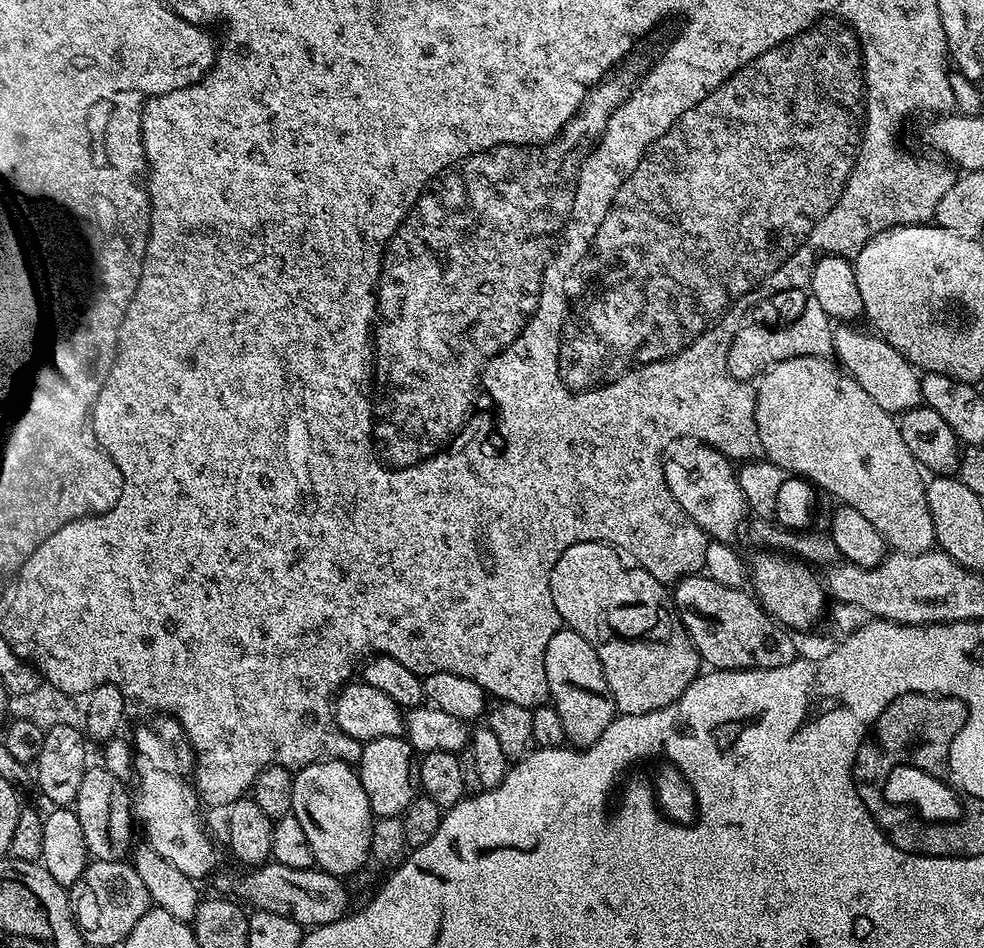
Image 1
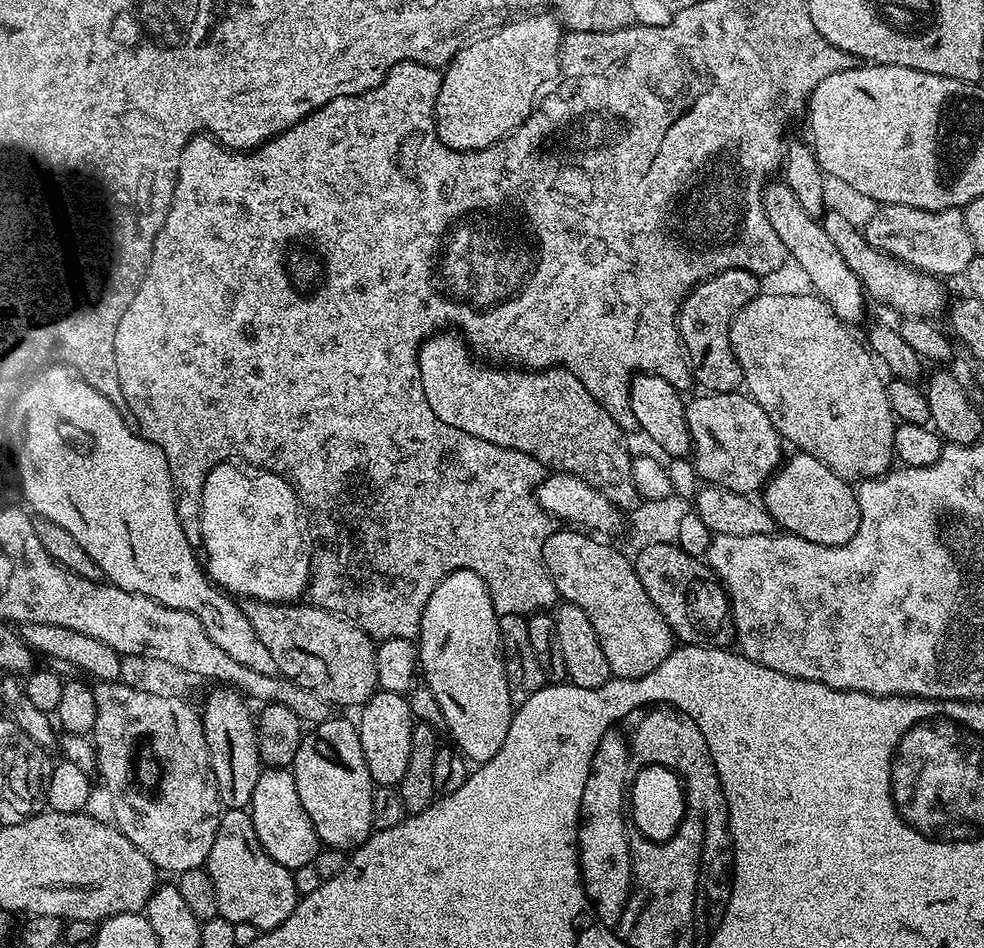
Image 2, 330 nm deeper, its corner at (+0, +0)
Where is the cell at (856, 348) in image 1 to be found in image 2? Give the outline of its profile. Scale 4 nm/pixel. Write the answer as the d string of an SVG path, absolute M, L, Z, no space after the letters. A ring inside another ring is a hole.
M769 183L762 195L764 213L770 226L774 226L774 234L778 234L785 253L791 259L793 256L797 266L808 275L808 280L812 283L811 291L827 302L839 320L849 326L855 325L855 320L860 320L864 316L864 285L854 274L854 270L846 266L846 258L838 254L834 242L830 242L830 234L826 234L823 223L817 217L806 214L806 210L802 210L798 198L794 198L794 190L790 190L786 183Z

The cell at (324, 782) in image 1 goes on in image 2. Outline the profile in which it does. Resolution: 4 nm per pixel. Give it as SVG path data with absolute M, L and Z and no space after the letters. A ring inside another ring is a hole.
M331 718L315 725L301 739L290 770L321 845L355 850L368 841L374 831L370 814L374 781L362 754L360 729L353 721Z

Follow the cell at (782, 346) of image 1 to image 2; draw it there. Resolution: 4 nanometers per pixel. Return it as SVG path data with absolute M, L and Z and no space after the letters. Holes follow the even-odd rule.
M731 268L697 284L680 303L680 343L684 346L684 355L688 357L692 379L704 387L701 389L705 393L735 392L743 385L744 375L730 346L730 326L738 310L742 310L742 306L750 303L755 296L761 295L760 284L761 277L753 272Z

